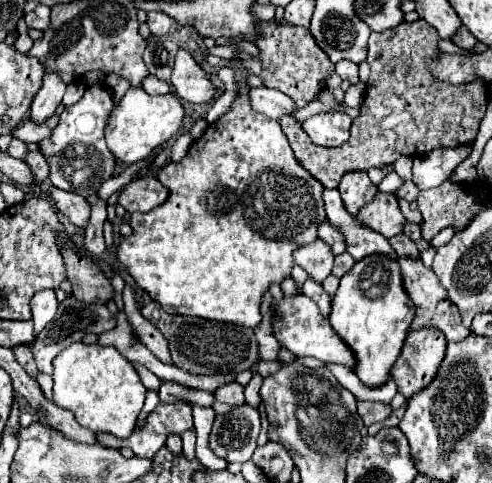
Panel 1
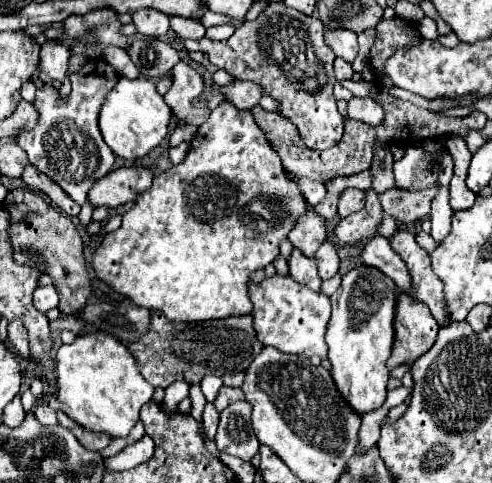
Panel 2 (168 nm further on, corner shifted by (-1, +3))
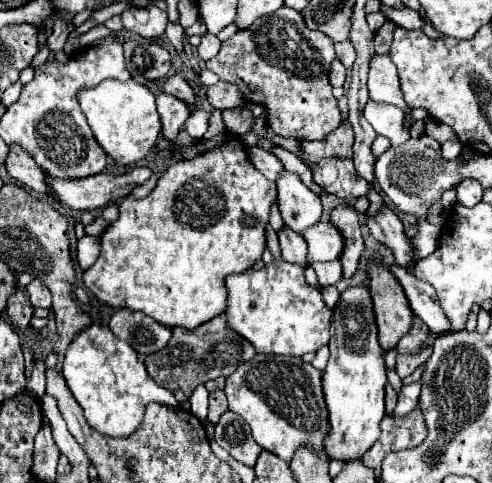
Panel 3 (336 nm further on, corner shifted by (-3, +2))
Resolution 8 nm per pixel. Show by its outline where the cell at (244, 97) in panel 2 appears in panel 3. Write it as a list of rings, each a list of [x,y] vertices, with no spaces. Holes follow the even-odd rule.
[[[216,82],[214,86],[210,86],[206,90],[206,98],[218,110],[238,108],[242,104],[242,94],[240,94],[238,86],[230,84],[230,82]]]

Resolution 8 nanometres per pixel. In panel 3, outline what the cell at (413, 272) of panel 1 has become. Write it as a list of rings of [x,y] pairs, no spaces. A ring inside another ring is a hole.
[[[382,206],[374,218],[366,218],[366,226],[380,244],[388,246],[394,252],[396,262],[402,268],[410,266],[412,256],[414,256],[410,250],[410,240],[404,234],[404,226],[400,218],[388,206]]]

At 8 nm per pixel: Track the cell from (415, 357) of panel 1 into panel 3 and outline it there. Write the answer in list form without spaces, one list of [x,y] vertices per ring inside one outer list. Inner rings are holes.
[[[380,256],[370,258],[366,272],[370,276],[368,288],[374,298],[374,318],[378,326],[378,342],[382,350],[394,348],[400,338],[412,328],[414,312],[396,276],[382,264]]]

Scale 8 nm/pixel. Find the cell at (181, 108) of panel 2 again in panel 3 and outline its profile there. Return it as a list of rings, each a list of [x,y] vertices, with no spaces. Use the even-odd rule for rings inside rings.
[[[158,94],[156,106],[158,106],[160,122],[162,122],[164,140],[168,140],[170,144],[176,144],[176,136],[184,128],[186,118],[190,116],[190,108],[182,100],[170,94]]]

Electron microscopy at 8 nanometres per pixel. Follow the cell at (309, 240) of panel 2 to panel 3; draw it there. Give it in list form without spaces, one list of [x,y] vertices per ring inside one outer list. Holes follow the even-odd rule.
[[[282,170],[276,182],[276,190],[280,214],[286,226],[302,234],[306,228],[314,226],[314,222],[320,220],[322,216],[320,198],[308,186],[302,184],[298,174]]]

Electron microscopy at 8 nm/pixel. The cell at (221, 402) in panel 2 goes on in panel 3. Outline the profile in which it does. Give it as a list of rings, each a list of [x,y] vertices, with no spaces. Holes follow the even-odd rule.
[[[216,390],[216,392],[210,392],[210,406],[208,406],[208,420],[212,424],[218,422],[220,414],[224,414],[228,410],[228,402],[226,402],[226,394],[224,390]]]

